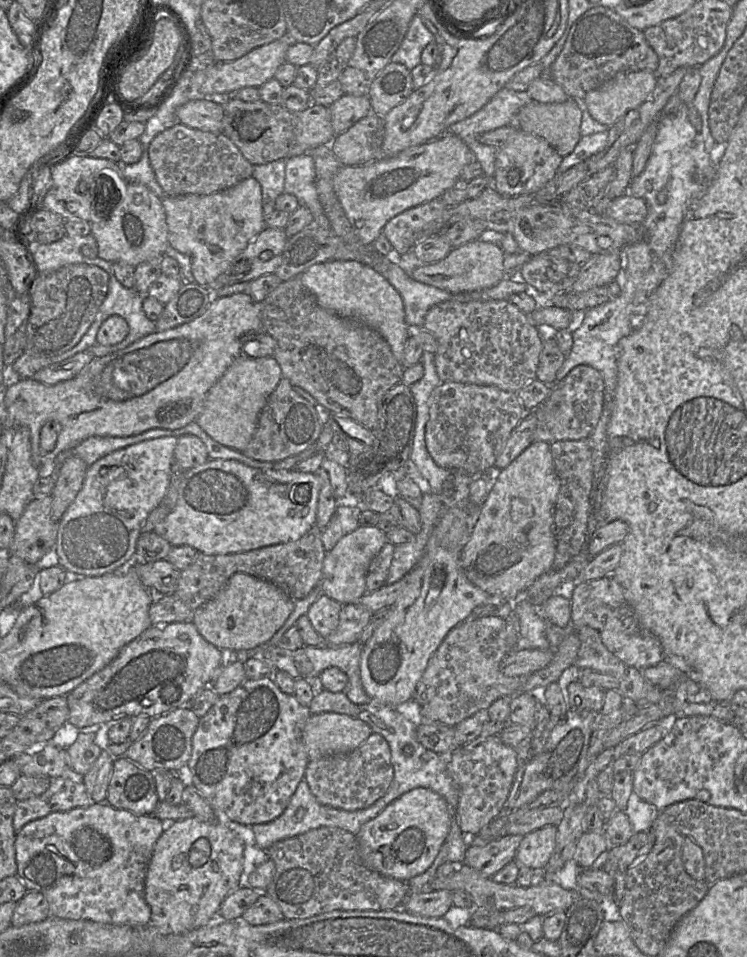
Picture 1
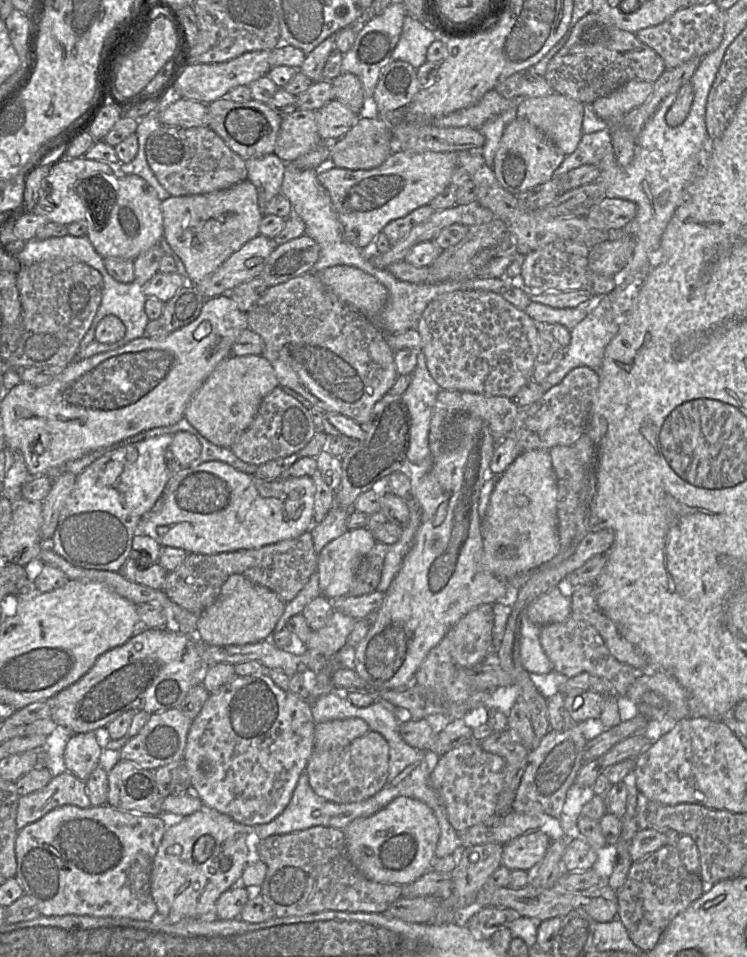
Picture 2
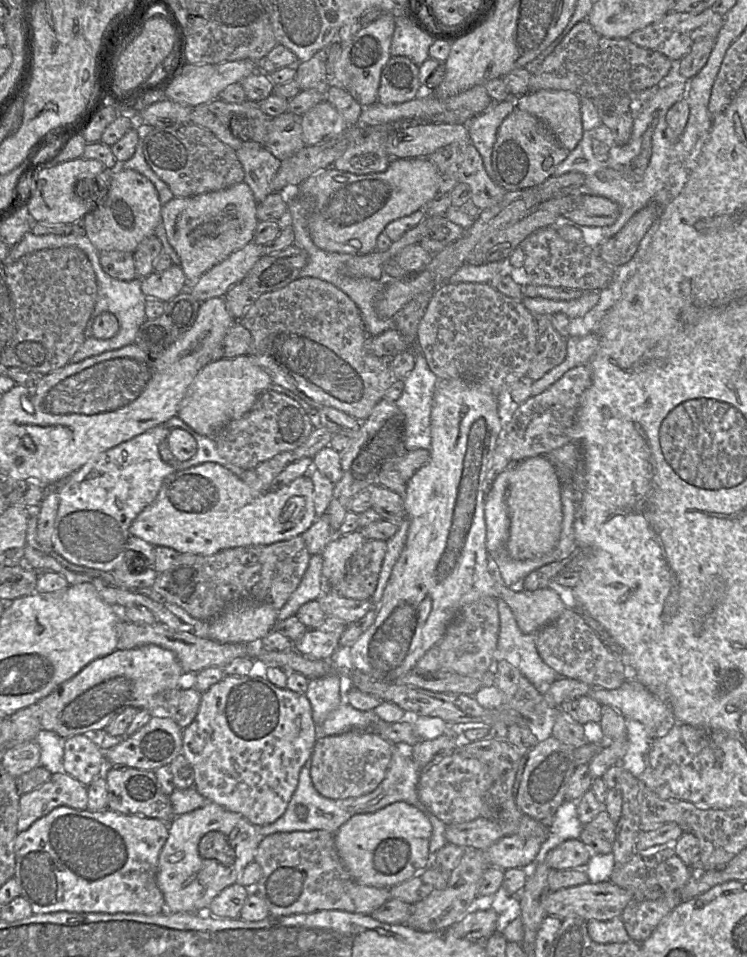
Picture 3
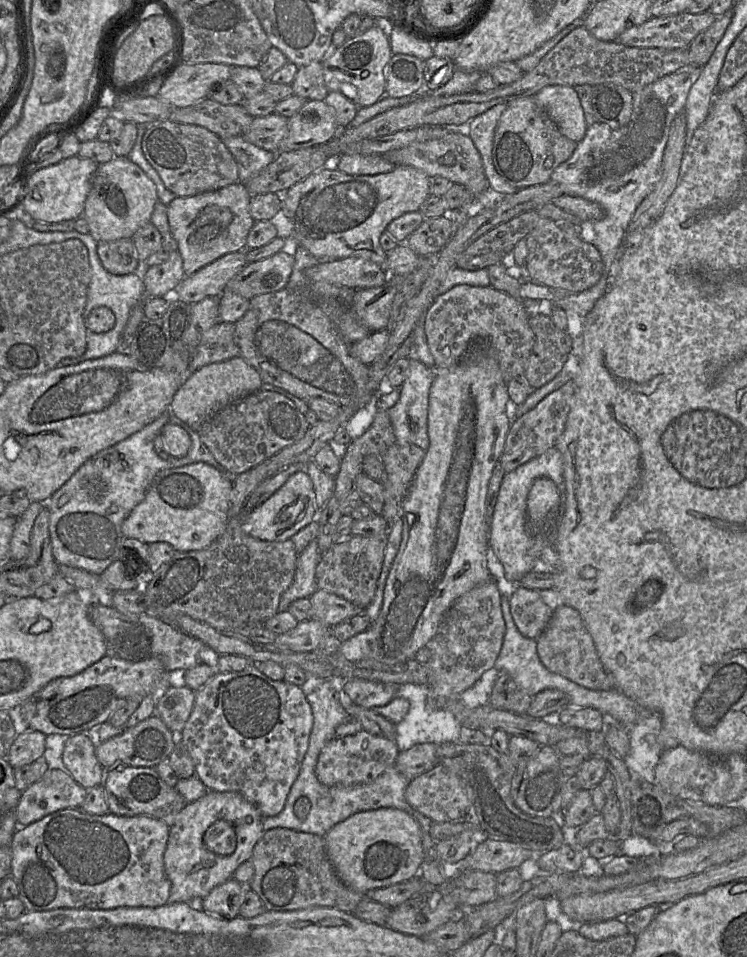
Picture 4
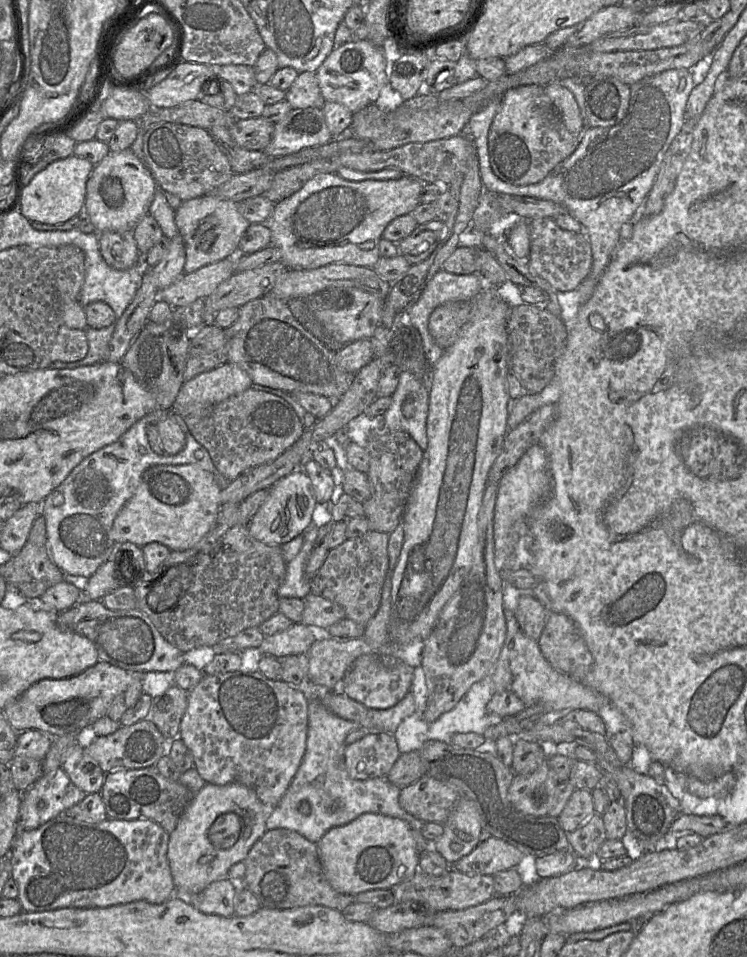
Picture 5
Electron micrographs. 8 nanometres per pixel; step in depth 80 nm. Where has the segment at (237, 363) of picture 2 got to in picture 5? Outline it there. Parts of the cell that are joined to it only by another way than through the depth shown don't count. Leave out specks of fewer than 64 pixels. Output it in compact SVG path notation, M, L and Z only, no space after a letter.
M232 363L201 373L183 383L171 411L182 418L204 407L219 403L228 397L251 388L249 375Z

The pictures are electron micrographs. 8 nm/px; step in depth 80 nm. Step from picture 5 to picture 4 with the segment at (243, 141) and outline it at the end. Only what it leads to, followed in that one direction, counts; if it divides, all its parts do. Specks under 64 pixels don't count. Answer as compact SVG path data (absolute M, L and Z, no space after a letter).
M277 114L255 117L243 136L257 147L277 155L281 141L288 134L288 119Z

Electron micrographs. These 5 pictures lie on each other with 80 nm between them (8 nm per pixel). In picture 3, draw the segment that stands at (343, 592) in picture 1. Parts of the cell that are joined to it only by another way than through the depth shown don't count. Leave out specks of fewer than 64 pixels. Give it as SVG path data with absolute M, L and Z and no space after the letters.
M359 531L336 535L322 552L322 577L325 588L335 585L345 575L346 563L366 541Z

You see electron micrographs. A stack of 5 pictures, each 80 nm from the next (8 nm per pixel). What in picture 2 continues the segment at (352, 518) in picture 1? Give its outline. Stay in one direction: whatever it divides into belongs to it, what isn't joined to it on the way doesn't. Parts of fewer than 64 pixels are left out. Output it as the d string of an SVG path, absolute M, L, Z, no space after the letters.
M333 506L324 520L320 523L314 523L309 531L311 532L314 549L317 554L332 540L338 538L346 531L347 519L353 509L344 509Z

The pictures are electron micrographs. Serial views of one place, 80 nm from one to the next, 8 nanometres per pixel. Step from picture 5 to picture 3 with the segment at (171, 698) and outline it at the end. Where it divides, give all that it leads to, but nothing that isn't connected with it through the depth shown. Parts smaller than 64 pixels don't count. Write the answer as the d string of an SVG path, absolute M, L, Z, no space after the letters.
M180 689L169 701L162 713L169 716L181 728L186 728L198 713L202 693L197 689Z

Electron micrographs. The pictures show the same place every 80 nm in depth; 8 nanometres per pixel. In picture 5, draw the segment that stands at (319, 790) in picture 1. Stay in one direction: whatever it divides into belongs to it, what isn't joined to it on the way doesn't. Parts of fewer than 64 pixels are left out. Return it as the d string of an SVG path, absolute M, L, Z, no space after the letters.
M372 732L346 745L345 765L351 778L368 780L387 776L399 755L393 734Z

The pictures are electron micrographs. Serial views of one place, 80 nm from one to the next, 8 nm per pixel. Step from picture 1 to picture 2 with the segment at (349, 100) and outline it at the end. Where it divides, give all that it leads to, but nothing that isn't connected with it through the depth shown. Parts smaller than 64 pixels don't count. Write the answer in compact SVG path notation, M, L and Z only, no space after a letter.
M334 98L315 111L315 118L320 138L330 143L343 137L358 121L360 115Z

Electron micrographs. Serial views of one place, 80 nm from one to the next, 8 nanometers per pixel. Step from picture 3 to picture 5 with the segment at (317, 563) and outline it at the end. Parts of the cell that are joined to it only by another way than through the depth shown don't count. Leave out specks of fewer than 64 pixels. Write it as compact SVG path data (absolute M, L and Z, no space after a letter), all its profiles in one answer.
M311 523L304 531L303 545L299 553L286 566L286 575L278 589L279 598L304 599L311 593L311 579L305 574L305 565L317 538L317 526Z

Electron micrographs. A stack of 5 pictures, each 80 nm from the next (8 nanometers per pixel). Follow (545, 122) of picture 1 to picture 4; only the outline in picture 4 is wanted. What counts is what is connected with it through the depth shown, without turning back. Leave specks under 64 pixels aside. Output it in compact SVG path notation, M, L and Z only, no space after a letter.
M546 86L533 98L565 137L576 143L584 138L587 126L579 97L573 87Z

